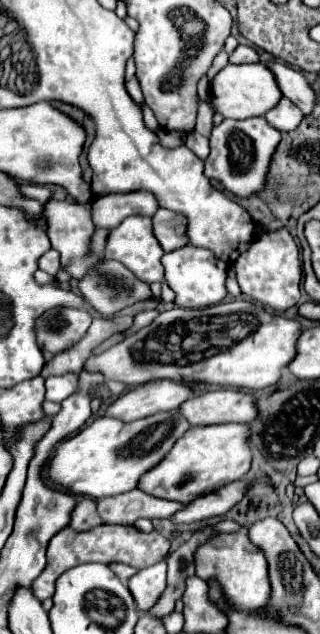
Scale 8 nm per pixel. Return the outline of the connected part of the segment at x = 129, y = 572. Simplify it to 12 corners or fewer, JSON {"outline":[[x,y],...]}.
{"outline":[[110,565],[112,571],[128,583],[132,575],[138,573],[136,567],[128,565]]}

